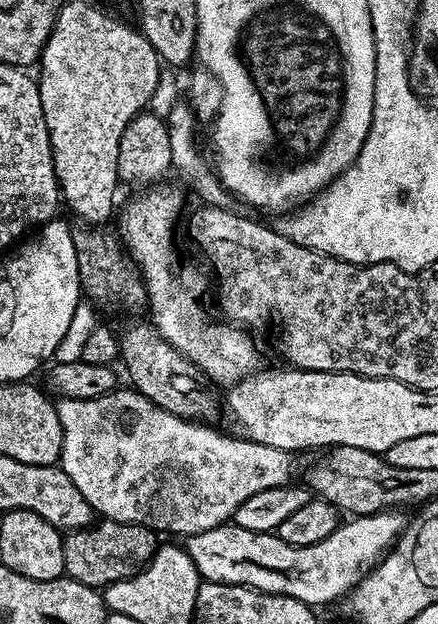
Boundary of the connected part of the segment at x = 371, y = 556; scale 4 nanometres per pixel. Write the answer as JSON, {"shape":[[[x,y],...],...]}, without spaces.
{"shape":[[[387,511],[370,513],[366,517],[355,516],[339,525],[328,539],[320,539],[320,543],[311,545],[284,543],[277,532],[248,531],[227,523],[212,527],[212,531],[189,534],[184,548],[198,568],[202,581],[247,585],[249,589],[288,595],[311,607],[319,607],[337,597],[338,600],[345,598],[362,577],[369,575],[405,533],[408,517],[404,514],[402,511]]]}

